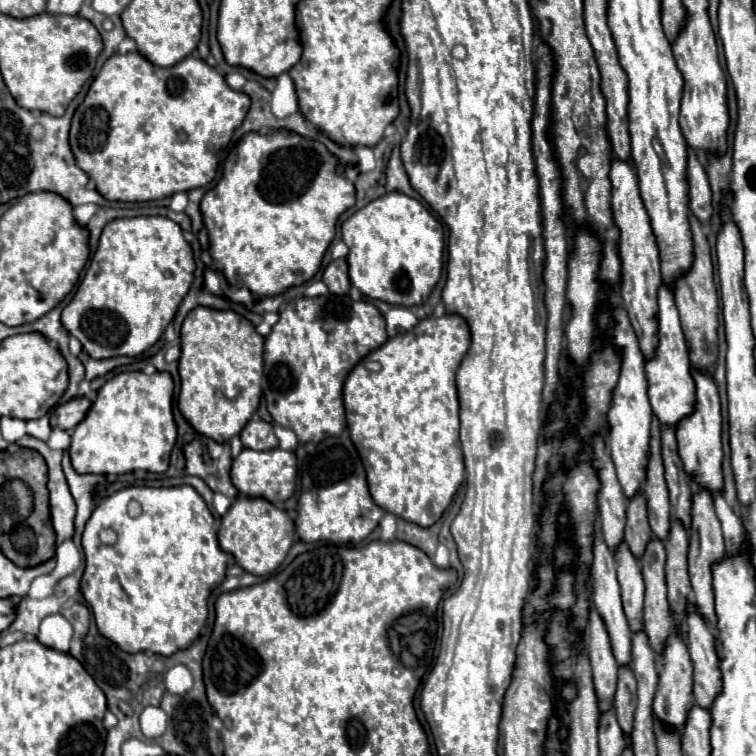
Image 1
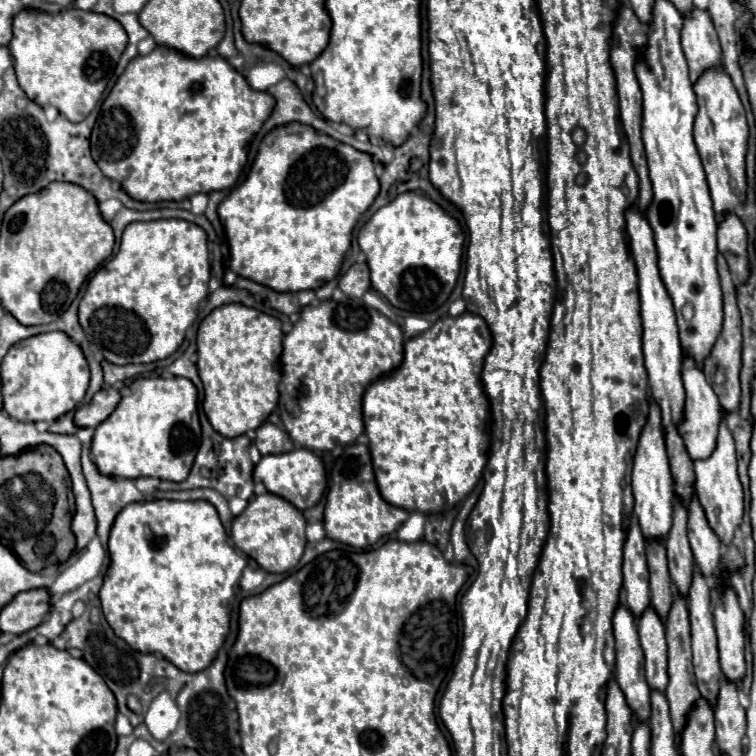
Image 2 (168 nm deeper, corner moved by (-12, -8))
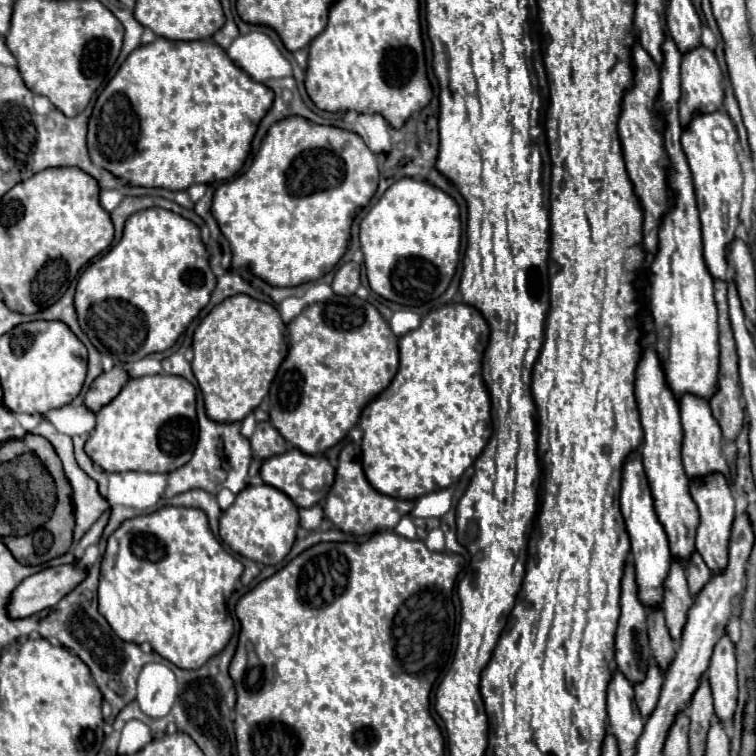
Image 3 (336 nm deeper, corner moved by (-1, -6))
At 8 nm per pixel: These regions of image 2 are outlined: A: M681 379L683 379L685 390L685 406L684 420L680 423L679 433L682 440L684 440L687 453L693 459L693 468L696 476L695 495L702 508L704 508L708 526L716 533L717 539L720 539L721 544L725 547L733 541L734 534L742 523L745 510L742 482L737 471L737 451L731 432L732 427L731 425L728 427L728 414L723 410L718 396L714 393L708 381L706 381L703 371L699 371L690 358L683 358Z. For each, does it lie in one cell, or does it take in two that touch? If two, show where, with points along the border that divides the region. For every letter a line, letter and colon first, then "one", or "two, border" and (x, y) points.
A: two, border (726, 419), (719, 424), (716, 444), (711, 453), (706, 458), (693, 461)

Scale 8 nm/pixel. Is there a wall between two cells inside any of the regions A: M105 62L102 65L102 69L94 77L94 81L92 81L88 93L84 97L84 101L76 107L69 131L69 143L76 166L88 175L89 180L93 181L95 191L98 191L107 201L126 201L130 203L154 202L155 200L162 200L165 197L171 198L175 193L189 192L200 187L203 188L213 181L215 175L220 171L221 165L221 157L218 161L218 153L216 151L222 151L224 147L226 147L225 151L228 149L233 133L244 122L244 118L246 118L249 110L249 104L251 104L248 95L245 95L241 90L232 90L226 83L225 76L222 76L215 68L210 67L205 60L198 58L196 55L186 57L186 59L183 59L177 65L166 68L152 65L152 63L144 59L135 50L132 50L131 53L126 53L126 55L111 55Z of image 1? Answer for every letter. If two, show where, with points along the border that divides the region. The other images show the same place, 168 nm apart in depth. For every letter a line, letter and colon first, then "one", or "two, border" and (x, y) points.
A: one

